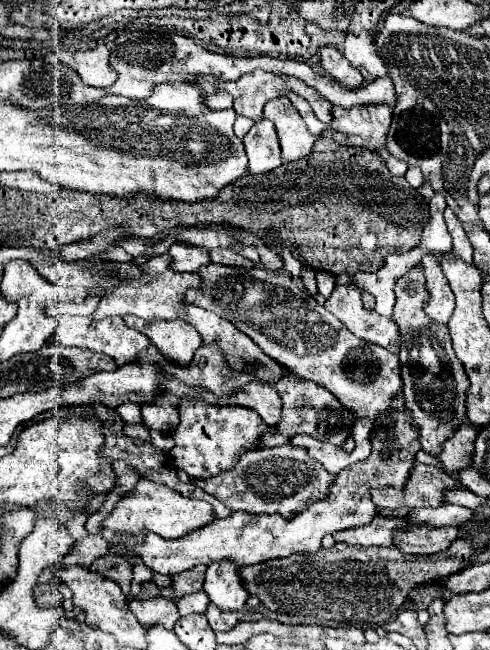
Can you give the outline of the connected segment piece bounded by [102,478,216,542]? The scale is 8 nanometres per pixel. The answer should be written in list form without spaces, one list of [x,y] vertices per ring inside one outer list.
[[[140,478],[136,484],[136,490],[126,494],[104,520],[102,536],[110,542],[110,540],[116,540],[116,536],[120,536],[120,534],[144,536],[144,532],[154,532],[166,540],[174,540],[174,538],[182,538],[188,532],[194,532],[214,520],[216,518],[212,516],[212,506],[208,502],[196,500],[196,498],[184,498],[164,484],[156,484],[146,478]]]

